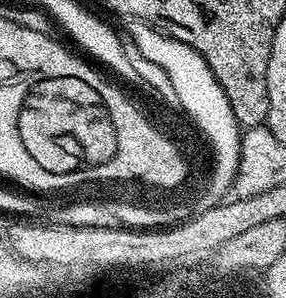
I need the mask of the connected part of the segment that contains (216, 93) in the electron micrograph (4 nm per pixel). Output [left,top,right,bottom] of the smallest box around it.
[127,19,242,210]

